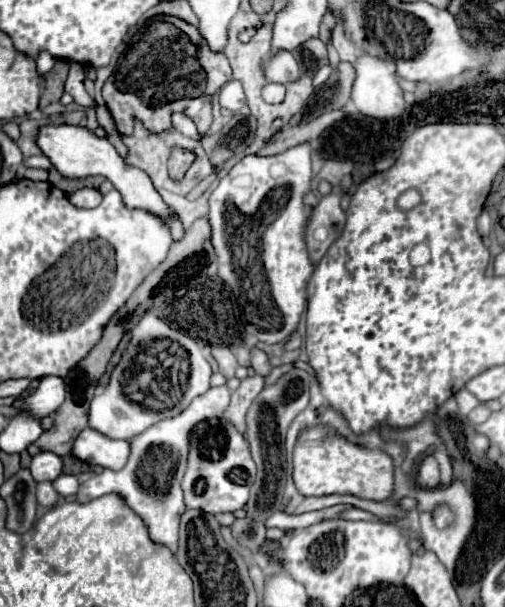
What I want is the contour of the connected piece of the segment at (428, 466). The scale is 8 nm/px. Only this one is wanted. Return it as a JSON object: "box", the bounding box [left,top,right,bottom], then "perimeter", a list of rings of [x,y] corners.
{"box":[418,454,440,488],"perimeter":[[[428,454],[418,464],[418,484],[422,488],[436,488],[440,484],[440,466],[434,454]]]}

